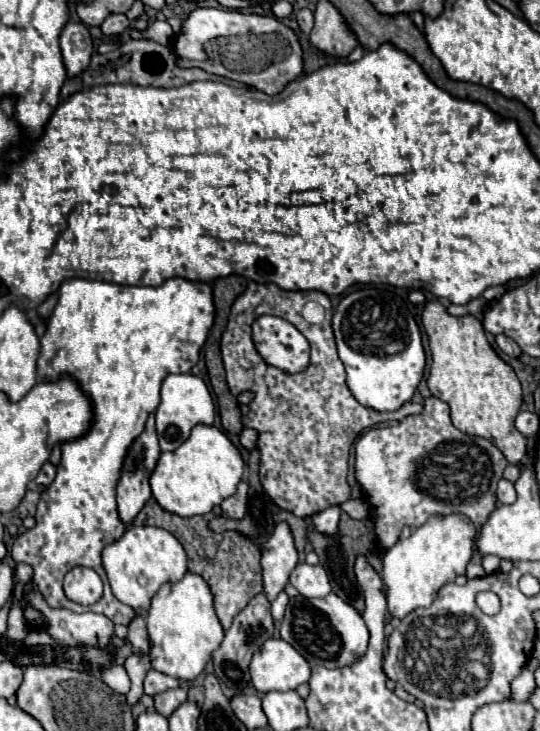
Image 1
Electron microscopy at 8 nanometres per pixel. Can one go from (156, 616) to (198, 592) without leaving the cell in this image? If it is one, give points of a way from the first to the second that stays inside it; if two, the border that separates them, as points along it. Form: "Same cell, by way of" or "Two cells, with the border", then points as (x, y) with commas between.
Same cell, by way of (178, 609)

